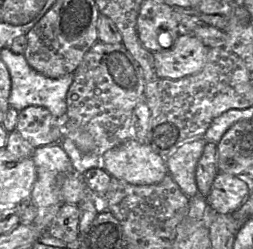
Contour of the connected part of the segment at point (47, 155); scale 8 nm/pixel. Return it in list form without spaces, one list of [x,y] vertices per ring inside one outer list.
[[[59,143],[41,146],[32,154],[37,178],[30,198],[36,209],[33,224],[43,233],[54,219],[61,204],[61,186],[66,174],[74,171],[72,163]]]

